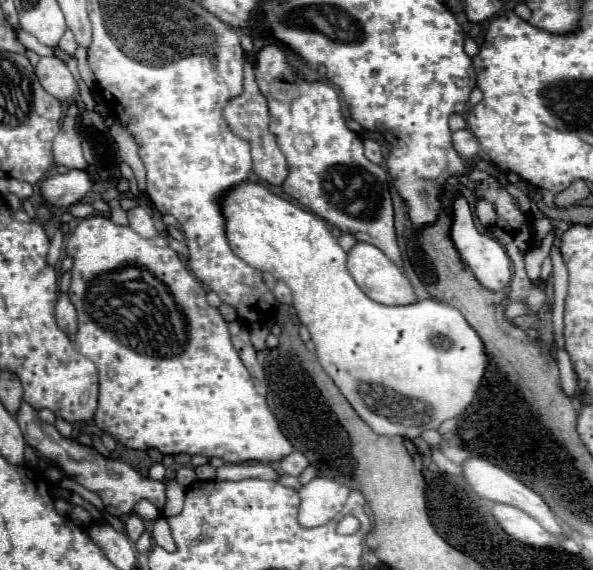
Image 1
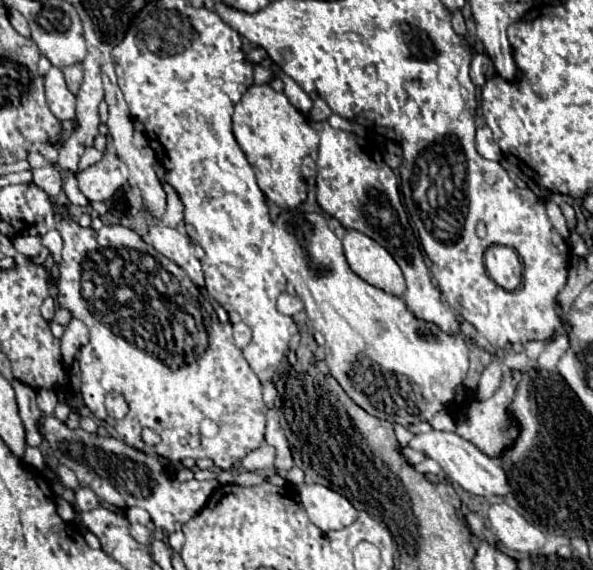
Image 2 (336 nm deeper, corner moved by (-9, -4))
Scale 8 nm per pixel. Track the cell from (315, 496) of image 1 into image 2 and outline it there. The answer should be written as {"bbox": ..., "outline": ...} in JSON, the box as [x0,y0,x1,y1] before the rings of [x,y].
{"bbox":[299,484,357,532],"outline":[[[303,484],[299,486],[299,496],[309,520],[323,532],[345,528],[357,518],[351,502],[327,486]]]}

